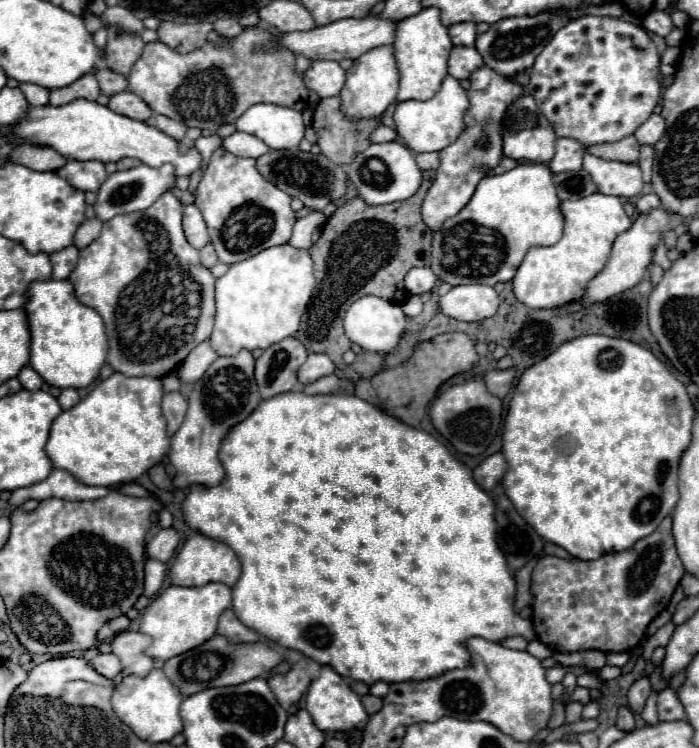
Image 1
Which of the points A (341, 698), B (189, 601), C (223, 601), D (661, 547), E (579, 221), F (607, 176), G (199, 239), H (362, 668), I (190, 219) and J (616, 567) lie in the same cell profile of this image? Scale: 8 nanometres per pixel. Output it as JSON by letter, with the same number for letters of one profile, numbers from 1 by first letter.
{"A":1,"B":2,"C":2,"D":3,"E":4,"F":5,"G":6,"H":7,"I":6,"J":3}

